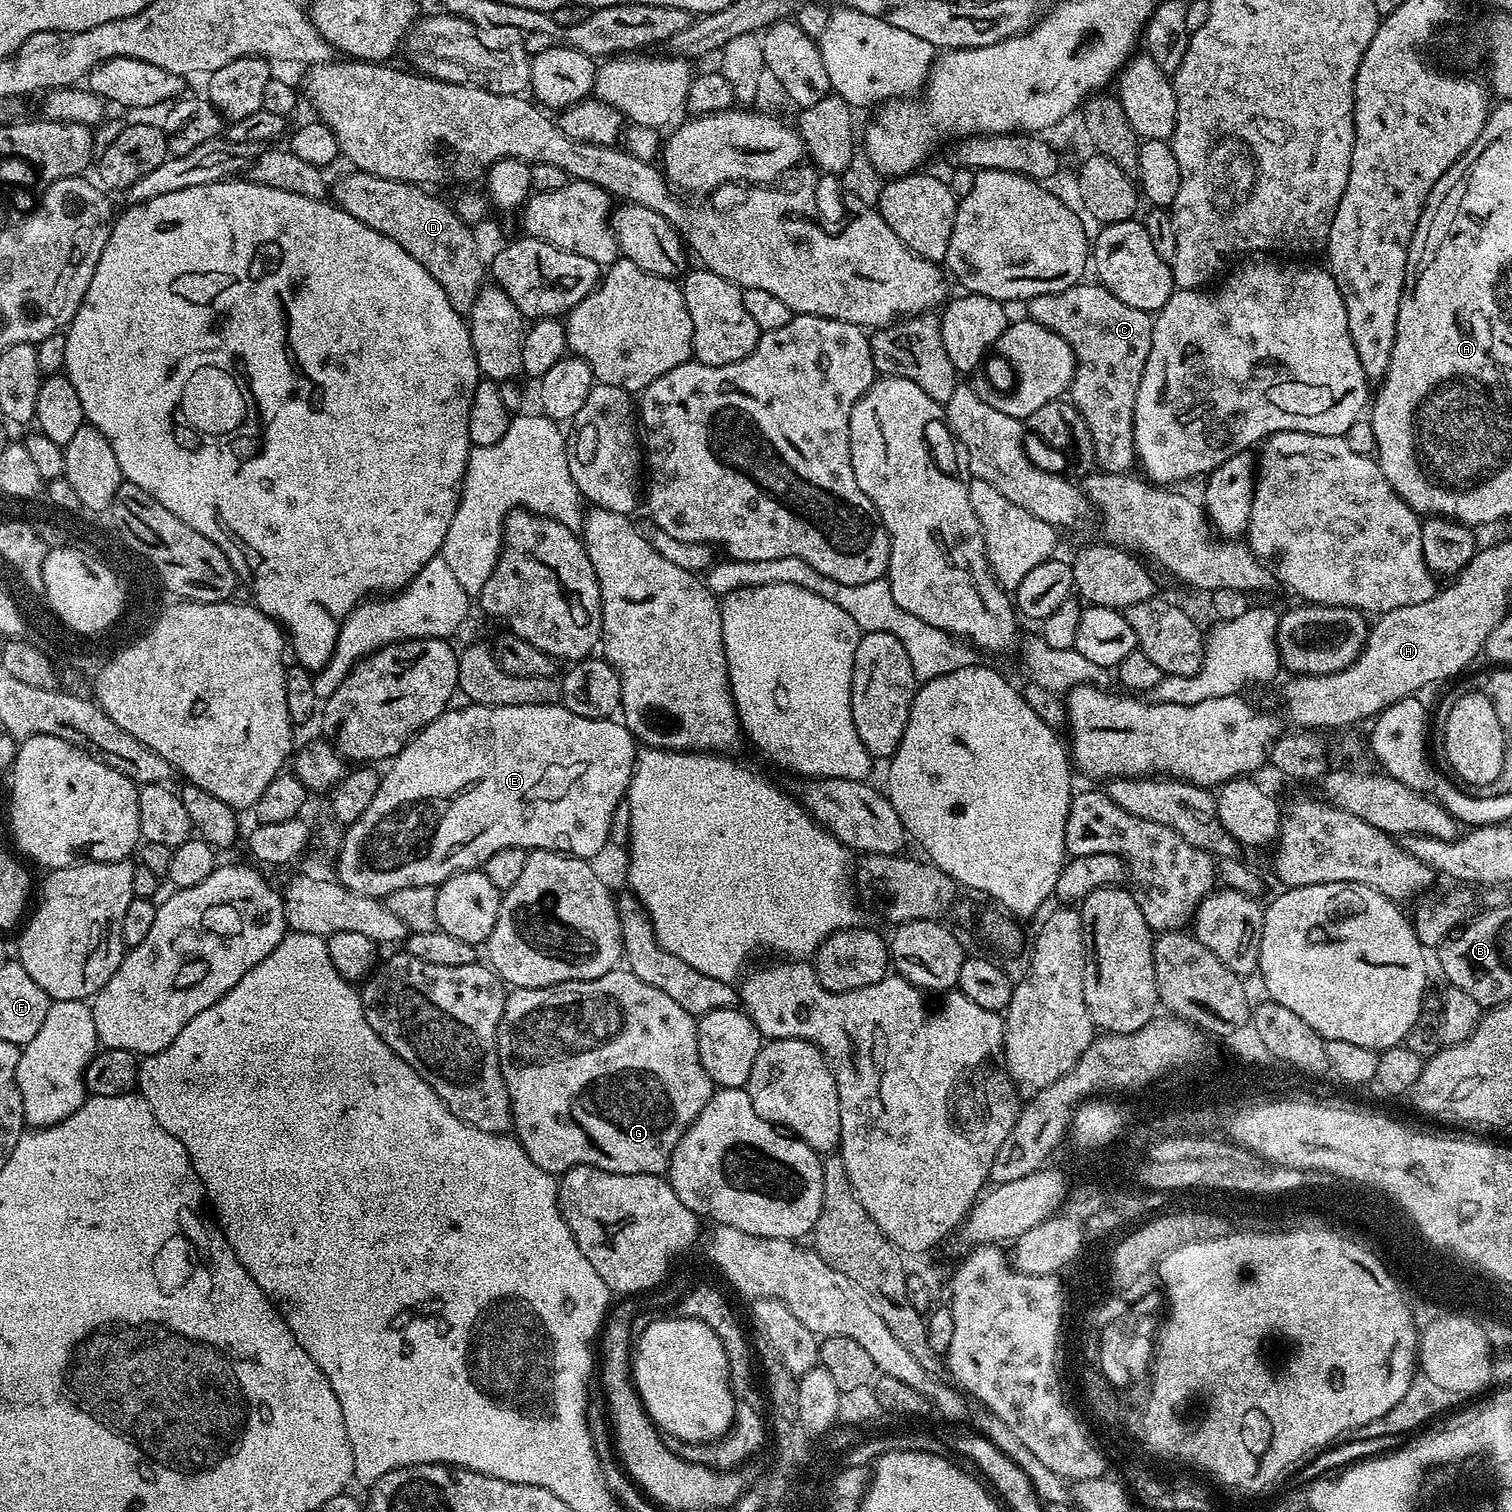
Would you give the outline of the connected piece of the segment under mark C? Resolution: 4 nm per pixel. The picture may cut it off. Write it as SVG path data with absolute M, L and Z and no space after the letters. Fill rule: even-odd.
M1081 282L1062 290L1058 294L1038 294L1026 301L1027 319L1038 322L1038 326L1046 326L1046 330L1054 330L1072 347L1076 356L1076 369L1070 385L1070 399L1073 406L1082 414L1086 426L1090 430L1090 438L1094 438L1094 454L1097 465L1105 472L1133 471L1137 463L1134 446L1134 402L1138 398L1138 382L1142 382L1142 374L1146 370L1146 358L1152 345L1153 313L1138 310L1135 306L1126 306L1122 298L1114 298L1110 290L1099 282Z

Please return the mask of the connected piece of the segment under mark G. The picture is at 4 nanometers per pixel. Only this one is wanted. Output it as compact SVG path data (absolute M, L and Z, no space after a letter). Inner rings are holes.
M613 970L596 980L571 980L541 988L512 988L504 997L504 1009L496 1035L496 1053L508 1097L512 1099L514 1136L526 1150L530 1162L553 1174L563 1174L583 1164L614 1174L659 1176L667 1173L668 1163L672 1161L678 1142L686 1129L696 1121L714 1091L710 1074L706 1074L702 1058L698 1056L696 1022L697 1017L682 1010L674 998L662 994L662 990L654 990L654 986L642 982L642 978L627 970Z

